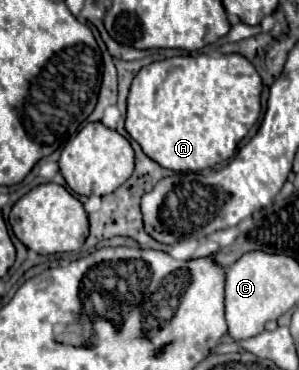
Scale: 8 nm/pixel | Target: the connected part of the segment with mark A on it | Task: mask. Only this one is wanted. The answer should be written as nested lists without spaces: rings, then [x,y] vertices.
[[[237,53],[221,57],[181,55],[173,59],[155,61],[143,67],[131,83],[125,129],[141,145],[143,153],[155,159],[159,165],[175,173],[203,171],[235,155],[237,145],[261,115],[261,91],[263,81],[257,69],[243,55]]]

